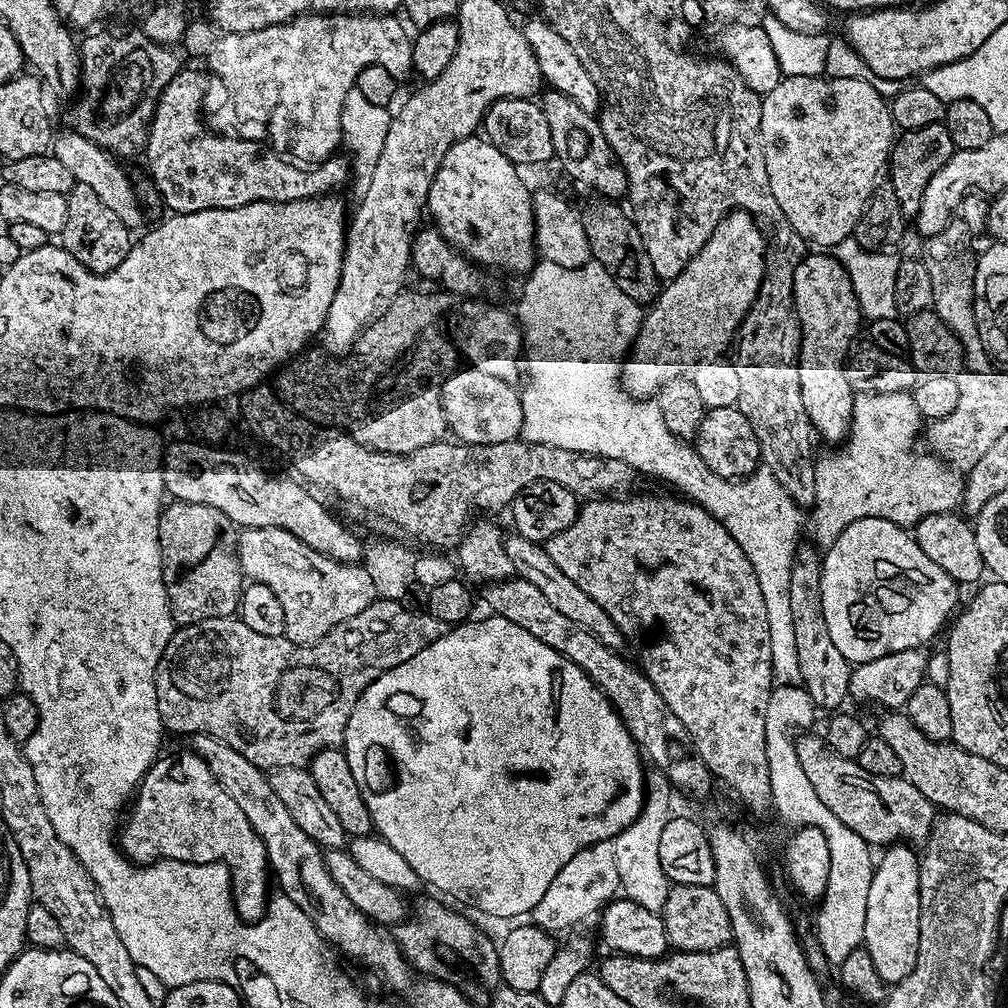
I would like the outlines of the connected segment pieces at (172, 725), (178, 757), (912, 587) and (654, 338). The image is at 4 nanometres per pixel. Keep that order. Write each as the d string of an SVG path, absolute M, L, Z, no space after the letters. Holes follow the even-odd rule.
M377 598L373 604L366 606L362 614L354 614L354 618L346 618L334 630L330 630L316 644L295 644L290 642L285 635L276 637L275 640L268 640L269 635L258 634L255 630L250 630L240 618L216 617L207 618L196 625L186 625L177 627L173 631L170 642L162 654L162 658L156 667L156 693L158 700L158 714L162 718L165 729L169 733L195 734L205 732L208 736L218 738L226 742L226 746L234 746L242 758L254 762L254 766L265 770L273 768L308 768L312 760L323 748L340 748L344 743L344 731L350 722L350 714L358 702L358 698L366 690L370 682L374 682L382 674L394 670L394 666L402 666L402 662L410 662L418 650L422 650L430 642L438 642L448 632L450 625L446 622L438 622L426 610L411 612L404 604L399 604L396 600L384 600ZM212 650L218 652L218 662L214 660L212 664ZM172 672L182 672L182 688L178 686L178 680ZM230 688L236 690L236 694L248 694L246 702L248 706L246 712L246 722L248 726L256 730L256 734L244 736L244 740L234 740L230 736ZM188 690L198 692L202 700L212 700L212 702L202 702L206 716L190 714L190 716L178 716L180 704L184 704L184 696L188 700Z
M185 750L173 756L161 755L144 775L127 816L118 844L129 861L140 860L140 840L148 840L149 850L160 852L156 854L165 860L194 864L220 862L228 867L240 918L245 922L264 918L270 899L266 846L250 826L246 814L242 814L238 802L222 790L218 778L210 774L210 766L195 752Z
M886 518L854 521L846 526L846 530L842 530L842 534L838 534L838 538L825 552L828 553L822 556L820 570L822 614L826 618L826 627L830 630L834 646L838 646L838 650L853 666L894 654L898 650L928 646L939 634L940 627L942 632L957 611L956 581L946 574L946 570L942 570L942 566L930 562L930 558L922 554L915 535L909 529L899 528Z
M733 210L720 219L718 226L714 226L714 232L702 246L702 250L698 250L698 254L690 258L688 265L673 280L663 285L654 303L643 313L640 333L637 334L630 349L630 355L623 361L620 370L620 382L629 396L655 397L660 385L664 383L672 370L668 368L674 367L675 364L691 366L697 360L711 360L719 357L727 353L724 352L727 348L729 351L730 345L735 341L736 334L740 330L740 324L756 300L760 283L764 281L765 251L764 235L760 233L760 227L750 213Z

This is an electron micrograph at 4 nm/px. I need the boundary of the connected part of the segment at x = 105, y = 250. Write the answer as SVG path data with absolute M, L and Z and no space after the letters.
M76 183L68 191L67 198L66 226L58 234L62 247L70 254L74 254L74 258L78 258L78 262L94 274L106 274L122 266L134 243L133 233L124 225L122 218L118 218L118 214L110 211L110 206L106 206L106 202L98 198L98 194L91 186Z

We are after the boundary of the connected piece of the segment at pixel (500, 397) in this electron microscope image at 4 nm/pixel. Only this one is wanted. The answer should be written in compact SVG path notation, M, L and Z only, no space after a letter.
M471 366L461 367L448 376L440 391L440 401L444 411L444 423L450 432L456 435L453 437L466 444L493 444L517 439L522 430L522 402L519 391L515 387L512 389L508 386L510 386L508 380L494 378L494 374L486 374Z

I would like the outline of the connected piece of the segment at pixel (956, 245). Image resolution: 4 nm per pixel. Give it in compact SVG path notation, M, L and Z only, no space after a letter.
M960 218L953 219L938 234L923 241L922 259L926 270L930 270L932 308L946 322L958 338L964 351L964 362L969 372L990 372L994 365L986 346L982 346L982 334L978 334L978 318L974 318L974 278L976 277L977 253L972 253L972 236Z

